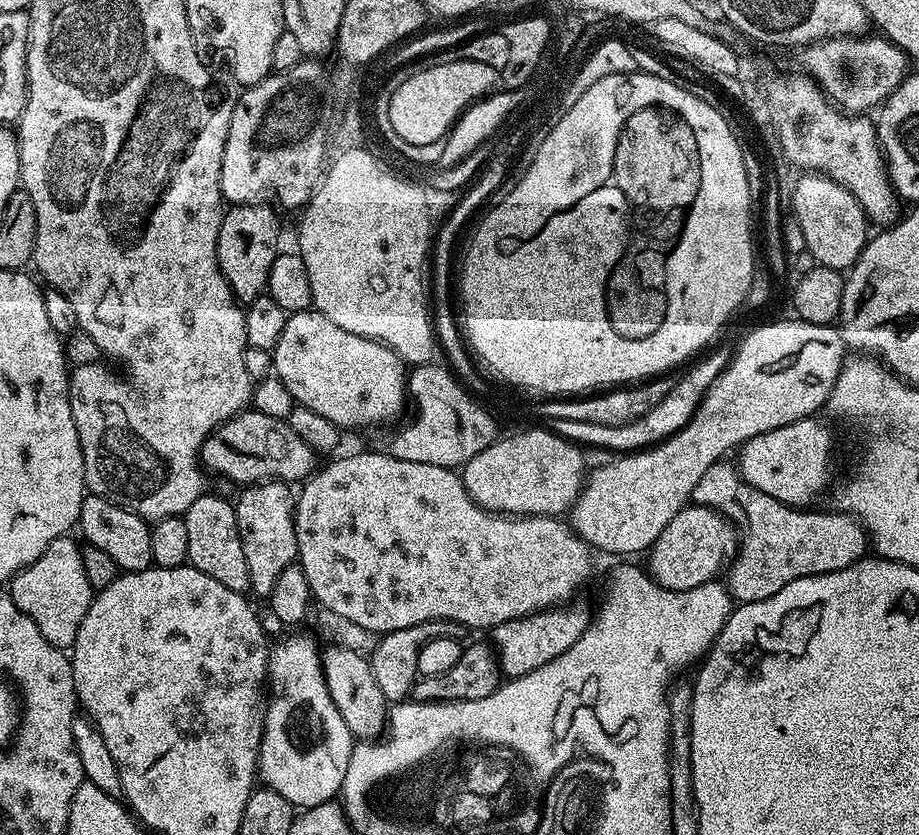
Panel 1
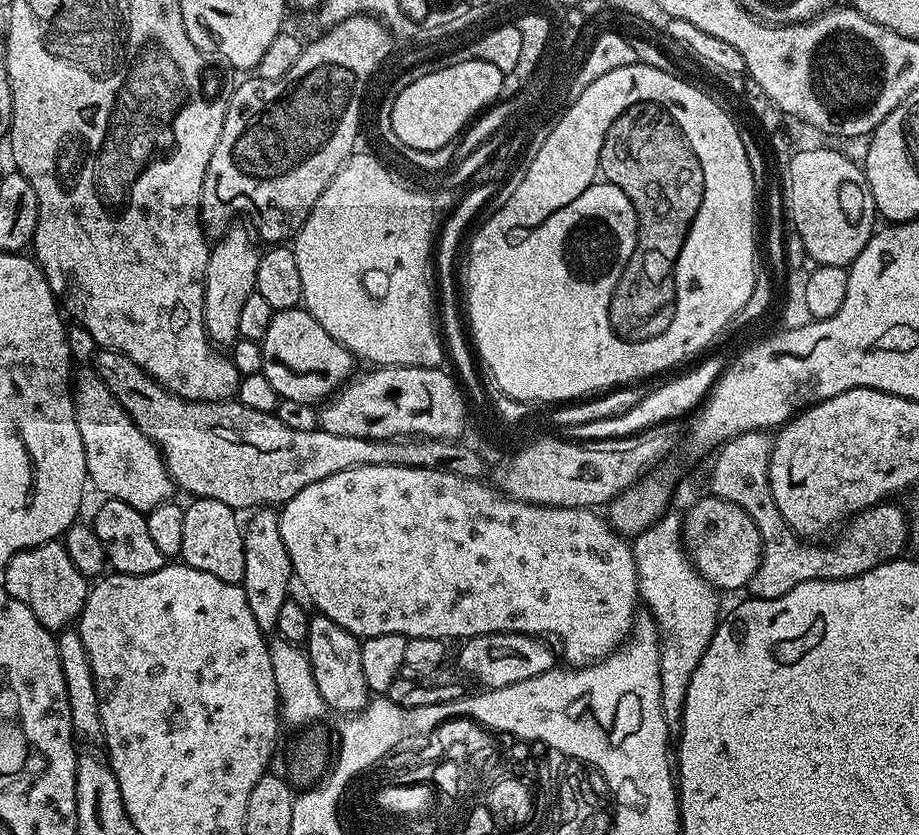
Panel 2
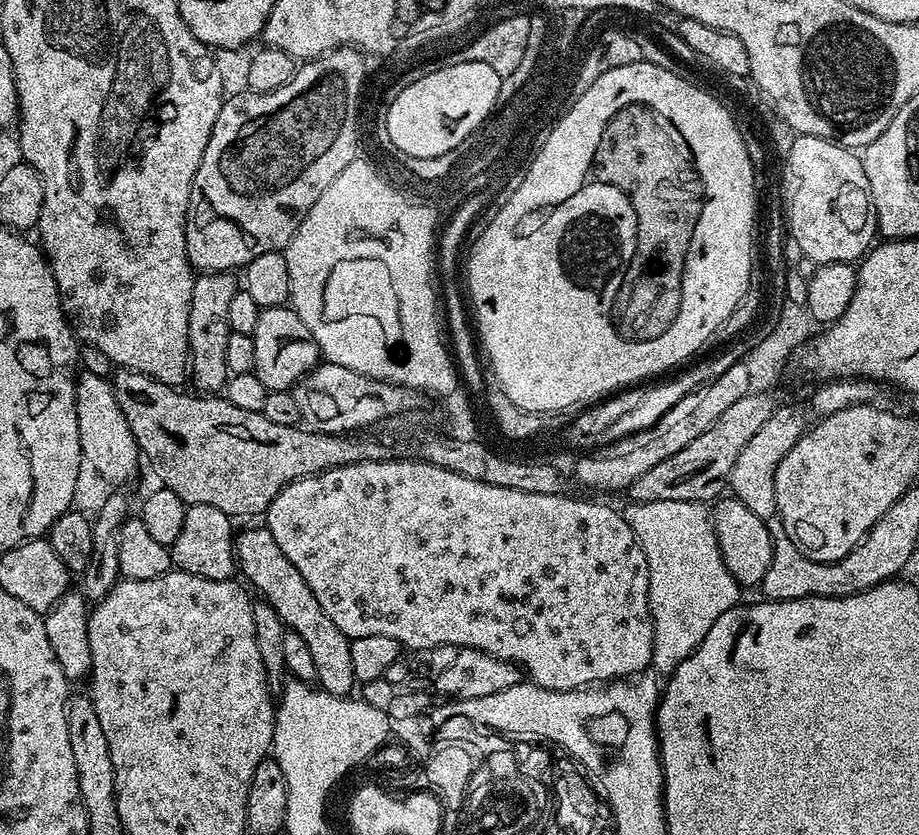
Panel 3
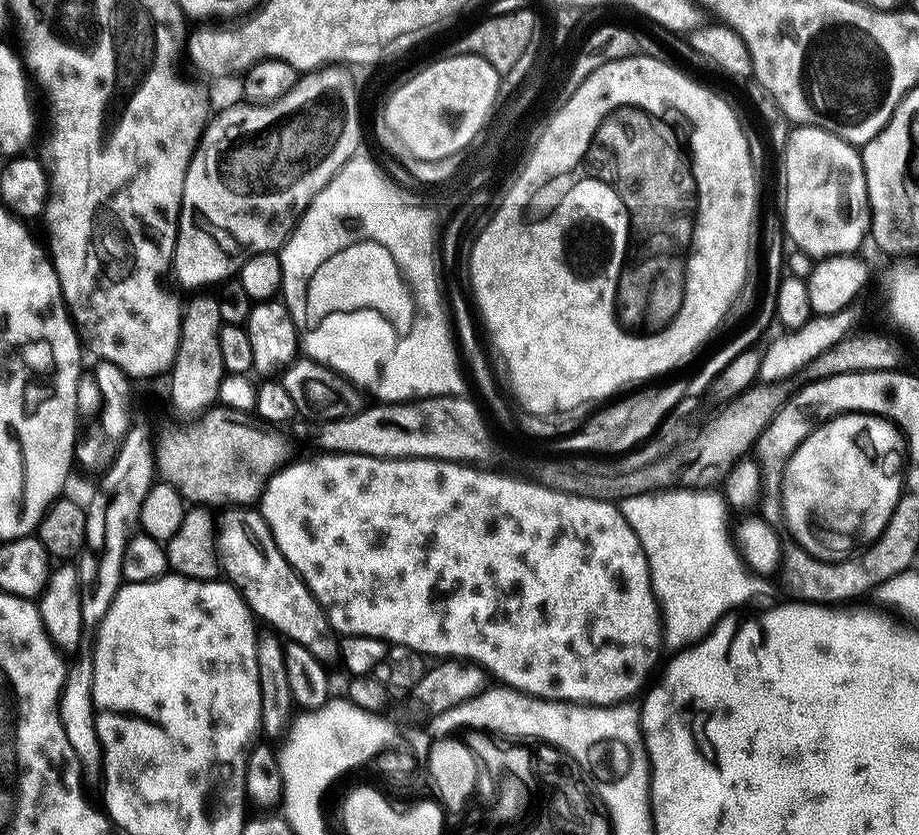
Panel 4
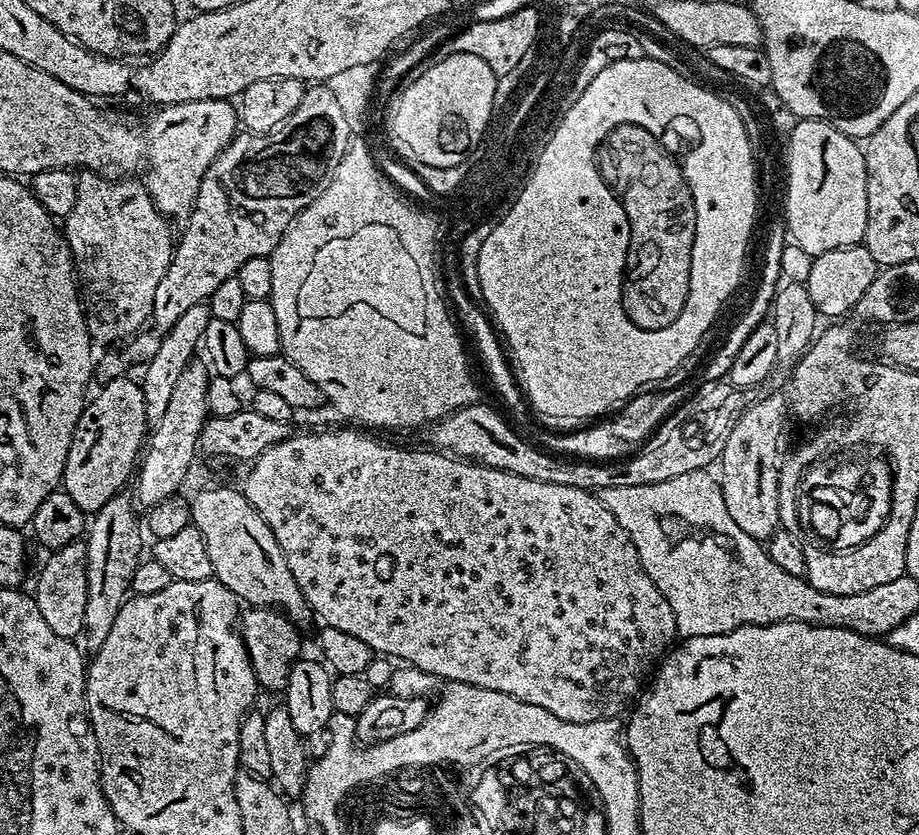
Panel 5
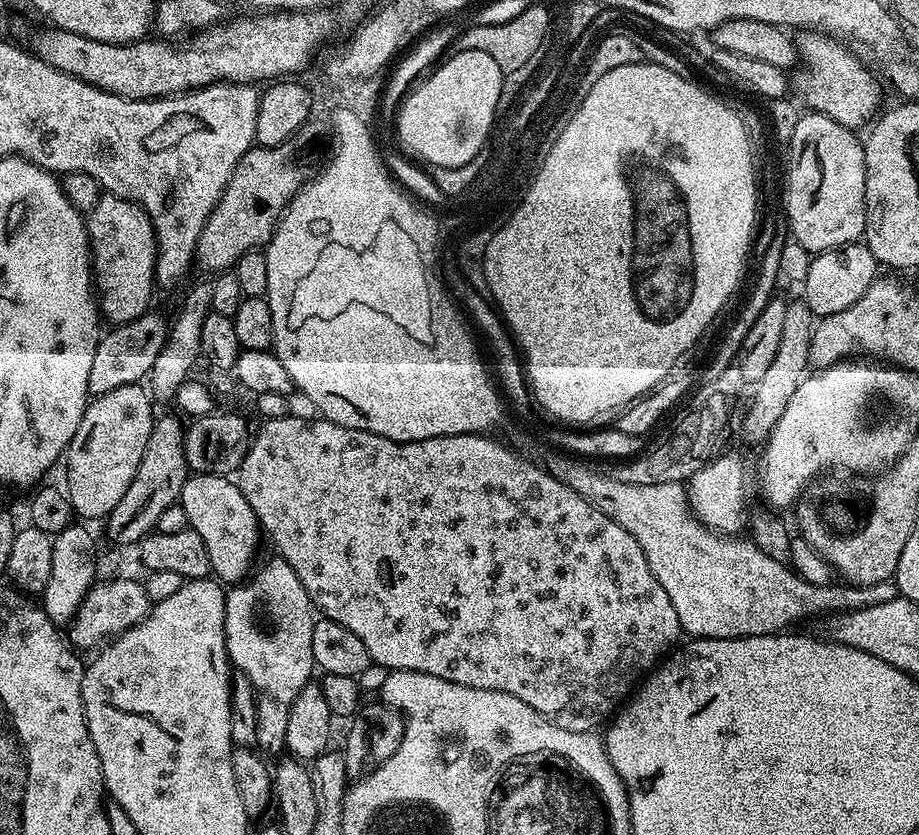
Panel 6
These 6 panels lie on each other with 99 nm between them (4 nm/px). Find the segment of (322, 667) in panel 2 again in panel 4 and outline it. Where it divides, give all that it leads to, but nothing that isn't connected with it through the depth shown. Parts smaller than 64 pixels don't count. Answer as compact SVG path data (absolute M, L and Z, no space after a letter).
M228 506L218 516L216 552L227 583L244 594L244 601L257 621L269 624L285 641L306 646L321 662L335 661L340 640L334 635L328 613L278 550L272 532L259 511L252 506Z

